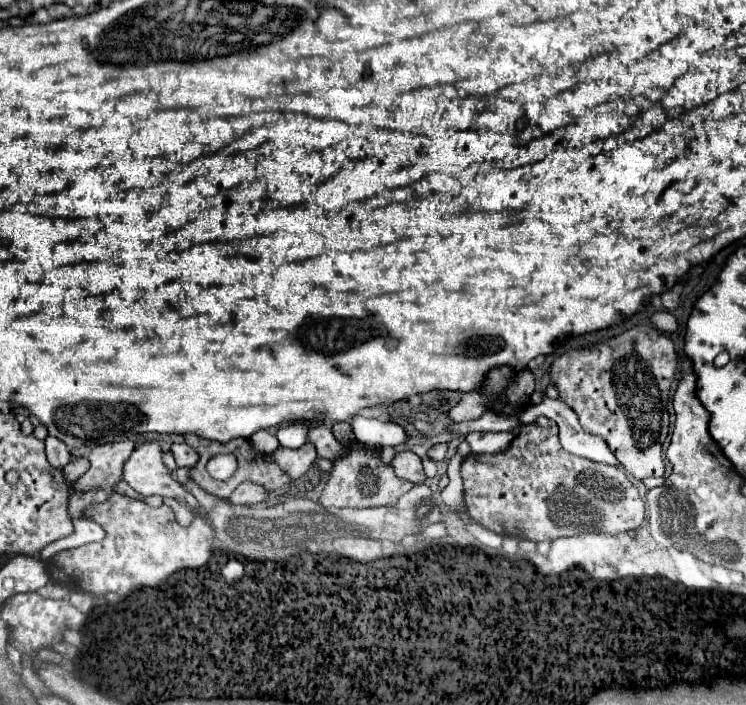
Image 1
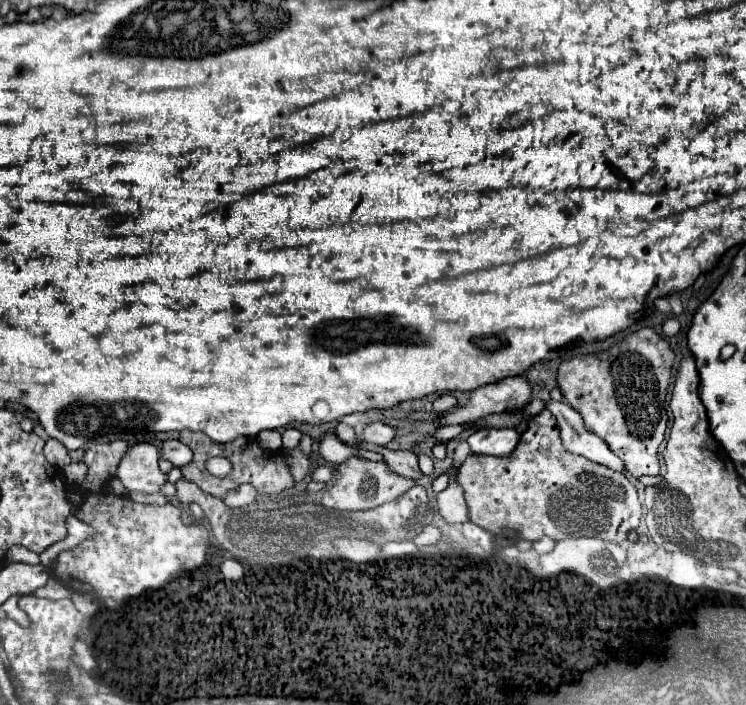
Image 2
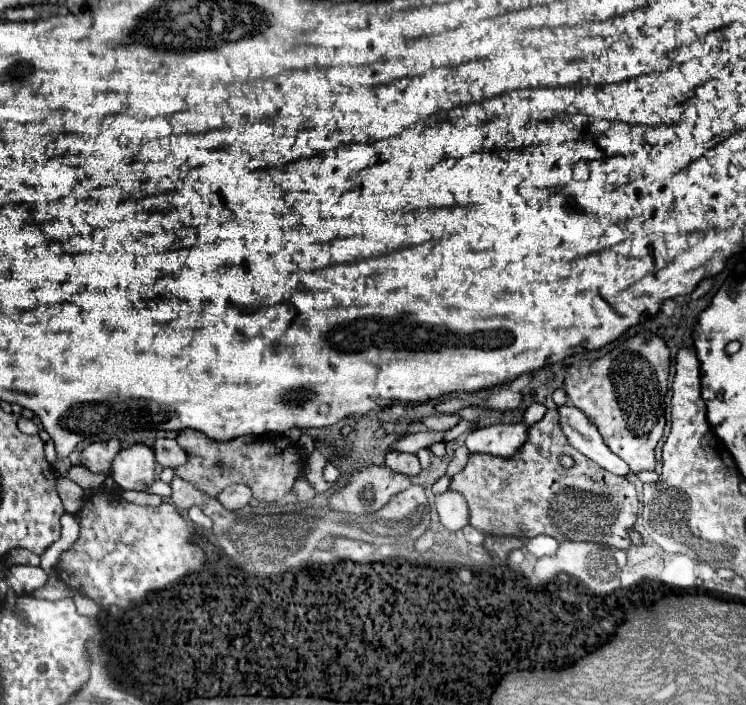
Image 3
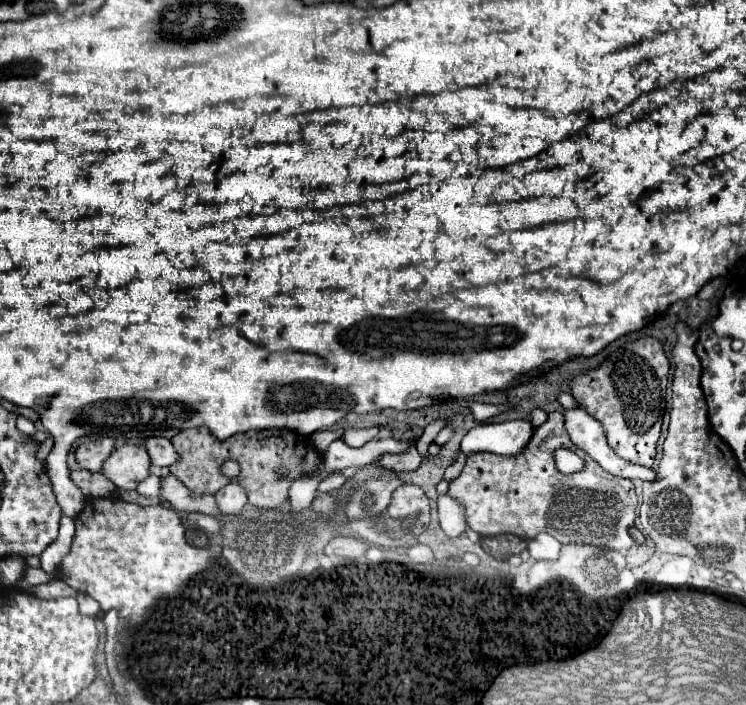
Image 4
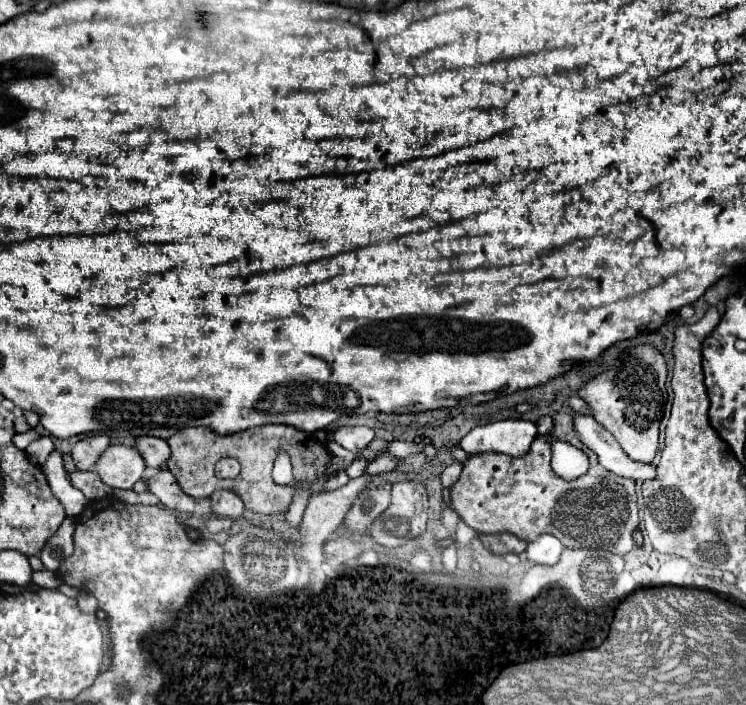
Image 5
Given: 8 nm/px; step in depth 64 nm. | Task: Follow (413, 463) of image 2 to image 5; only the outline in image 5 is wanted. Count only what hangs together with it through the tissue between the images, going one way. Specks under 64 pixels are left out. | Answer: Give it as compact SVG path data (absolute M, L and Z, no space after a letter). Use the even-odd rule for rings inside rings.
M382 454L376 456L370 464L368 464L368 474L380 474L380 472L390 472L398 468L398 460L392 454Z

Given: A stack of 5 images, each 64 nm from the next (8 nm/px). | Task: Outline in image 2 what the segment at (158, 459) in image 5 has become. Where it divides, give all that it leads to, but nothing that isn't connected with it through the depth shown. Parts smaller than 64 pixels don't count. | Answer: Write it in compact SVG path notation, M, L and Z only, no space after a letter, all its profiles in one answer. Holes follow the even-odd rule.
M166 440L164 446L162 446L162 458L170 460L174 466L182 468L186 466L188 462L192 462L194 454L188 446L184 446L180 440Z

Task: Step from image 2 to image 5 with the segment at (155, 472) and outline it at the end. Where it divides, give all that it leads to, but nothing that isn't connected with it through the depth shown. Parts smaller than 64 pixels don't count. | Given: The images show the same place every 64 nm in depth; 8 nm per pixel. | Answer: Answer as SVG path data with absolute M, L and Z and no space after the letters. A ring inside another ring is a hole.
M110 446L98 460L96 472L112 488L132 488L144 476L144 458L130 446Z

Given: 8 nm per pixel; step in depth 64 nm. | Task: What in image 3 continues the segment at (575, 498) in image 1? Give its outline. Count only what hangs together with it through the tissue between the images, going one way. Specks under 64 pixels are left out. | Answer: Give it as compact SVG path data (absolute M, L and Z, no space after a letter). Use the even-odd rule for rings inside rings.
M546 410L544 418L530 426L528 440L520 450L510 458L498 458L488 454L470 454L462 472L452 478L452 490L458 490L470 508L470 524L484 534L494 536L514 536L522 540L530 540L538 534L546 534L562 540L590 540L602 542L614 548L628 548L632 542L628 538L628 530L636 524L638 518L638 496L634 484L626 476L616 476L578 450L574 450L562 430L560 430L560 416L556 410ZM560 456L574 458L574 468L560 466Z

